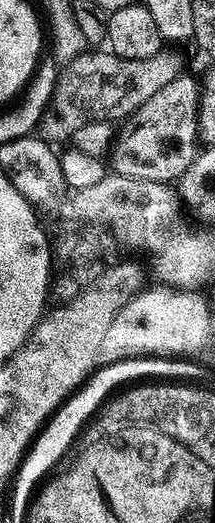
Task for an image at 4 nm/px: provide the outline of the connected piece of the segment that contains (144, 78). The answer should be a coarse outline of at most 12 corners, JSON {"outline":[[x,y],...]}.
{"outline":[[164,46],[140,60],[86,50],[58,69],[37,125],[67,142],[119,122],[184,75]]}

